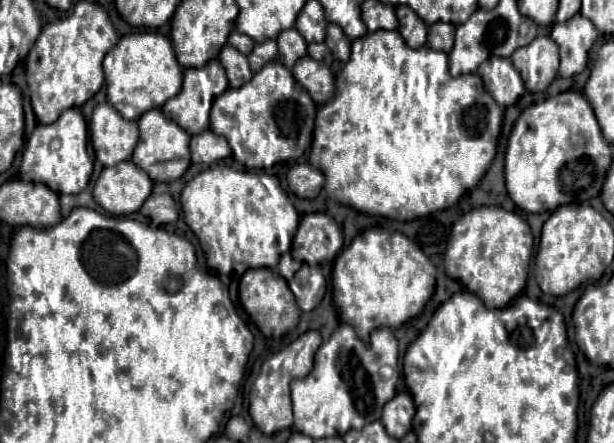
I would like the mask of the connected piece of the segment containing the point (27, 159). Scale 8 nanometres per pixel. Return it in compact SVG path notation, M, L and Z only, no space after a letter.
M79 108L65 110L53 124L39 124L25 144L21 158L21 180L47 184L57 194L79 194L87 188L93 160L87 154L87 124Z

